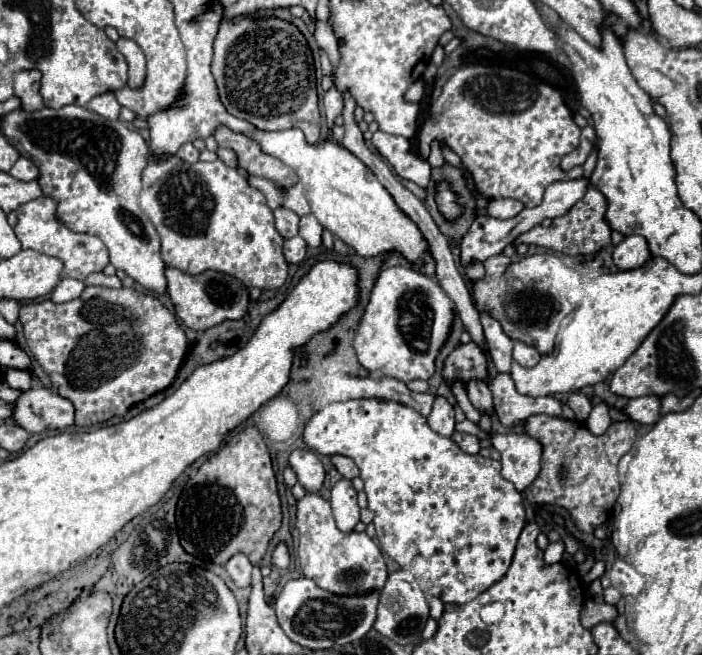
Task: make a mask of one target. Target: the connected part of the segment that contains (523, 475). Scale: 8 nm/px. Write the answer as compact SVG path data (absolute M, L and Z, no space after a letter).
M508 432L490 438L502 456L502 476L522 492L540 472L542 444L526 434Z

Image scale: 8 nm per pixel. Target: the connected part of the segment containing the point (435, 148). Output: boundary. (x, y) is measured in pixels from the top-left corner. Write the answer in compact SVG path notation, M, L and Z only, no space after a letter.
M434 140L434 142L430 144L430 156L428 156L428 164L430 164L430 166L440 166L440 164L444 164L444 156L442 156L440 142L438 142L438 140Z

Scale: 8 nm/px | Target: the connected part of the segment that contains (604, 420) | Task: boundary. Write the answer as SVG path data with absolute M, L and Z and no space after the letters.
M594 406L592 414L586 420L586 428L596 436L604 434L610 424L612 424L612 420L608 416L608 406Z

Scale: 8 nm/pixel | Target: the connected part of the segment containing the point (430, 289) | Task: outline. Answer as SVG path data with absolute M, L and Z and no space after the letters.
M406 266L384 268L378 276L378 282L376 282L372 294L370 294L366 312L360 320L360 328L354 338L354 350L358 354L360 364L368 372L392 376L402 382L428 380L434 374L434 358L448 338L452 318L454 318L454 304L434 278L428 278L422 272L418 272L414 268L406 268Z

